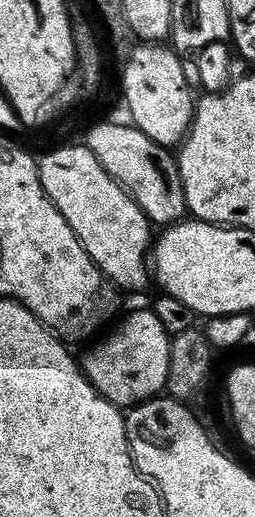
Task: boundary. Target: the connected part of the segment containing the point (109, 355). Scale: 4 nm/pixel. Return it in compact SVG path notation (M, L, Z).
M151 308L130 312L117 329L81 360L83 373L102 397L121 409L157 396L166 385L170 362L170 335Z

